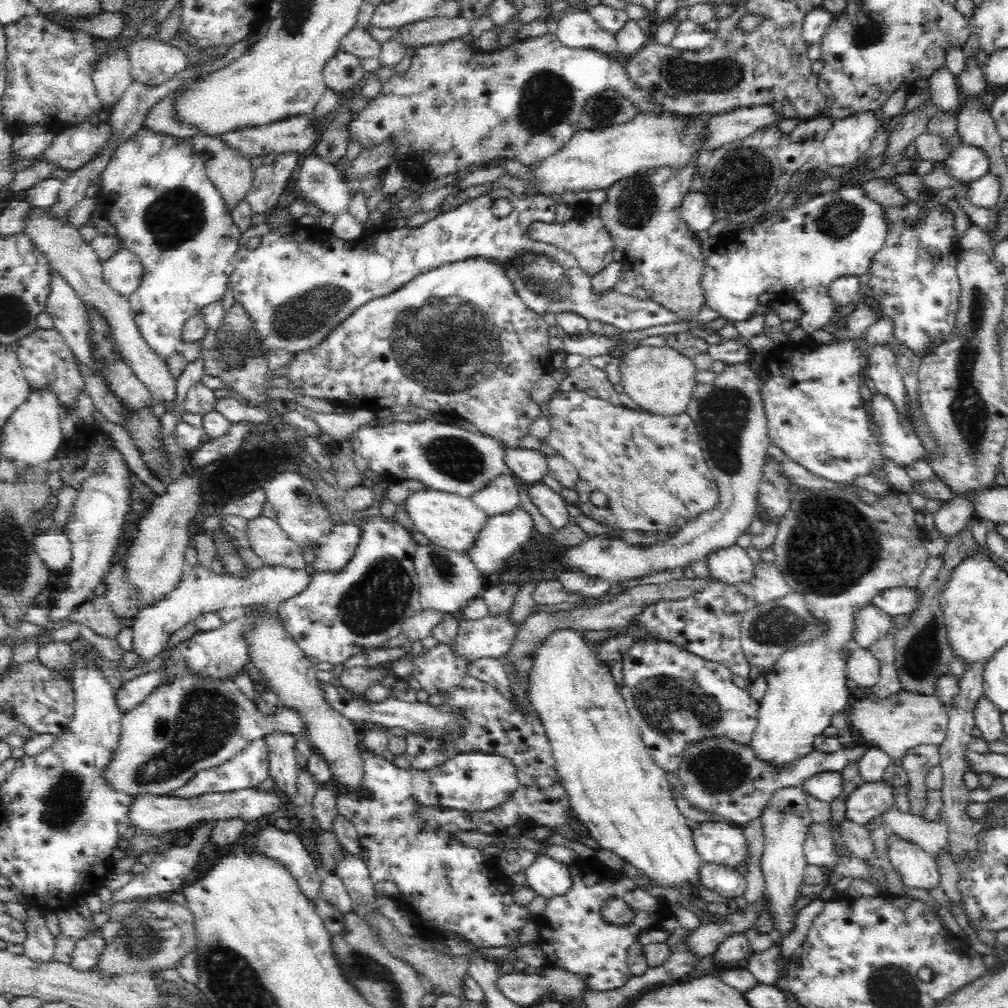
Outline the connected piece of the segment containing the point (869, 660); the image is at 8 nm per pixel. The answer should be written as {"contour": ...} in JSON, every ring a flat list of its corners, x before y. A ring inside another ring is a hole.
{"contour":[[852,648,847,660,847,678,854,680,857,686,871,688,878,682,880,663,870,649]]}

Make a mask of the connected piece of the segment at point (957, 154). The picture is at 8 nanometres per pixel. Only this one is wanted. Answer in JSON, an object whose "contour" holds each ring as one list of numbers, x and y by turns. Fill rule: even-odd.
{"contour":[[960,144,940,167,944,175,967,186,986,174,988,161,980,149]]}

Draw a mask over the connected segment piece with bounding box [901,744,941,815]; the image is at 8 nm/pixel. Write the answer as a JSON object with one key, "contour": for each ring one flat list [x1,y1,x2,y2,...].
{"contour":[[924,744,908,750,902,756,902,764,909,776,907,797,912,814,920,815,926,806,926,787,924,777,930,768,941,764,940,746]]}

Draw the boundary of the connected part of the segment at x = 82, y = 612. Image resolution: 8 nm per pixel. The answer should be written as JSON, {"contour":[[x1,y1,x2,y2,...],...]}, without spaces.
{"contour":[[106,596,84,600,78,607,78,612,74,612,68,618,68,622,72,620,80,620,102,639,116,642,124,624,122,619,116,617]]}

